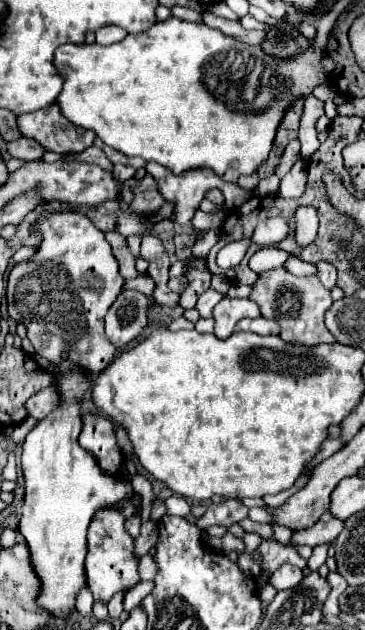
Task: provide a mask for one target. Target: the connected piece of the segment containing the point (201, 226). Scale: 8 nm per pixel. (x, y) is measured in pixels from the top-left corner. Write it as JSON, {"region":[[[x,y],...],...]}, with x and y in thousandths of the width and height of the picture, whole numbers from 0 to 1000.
{"region":[[[540,330],[523,352],[529,352],[534,365],[573,365],[573,362],[600,362],[611,356],[611,349],[616,349],[616,337],[611,340],[567,340],[551,330]]]}

